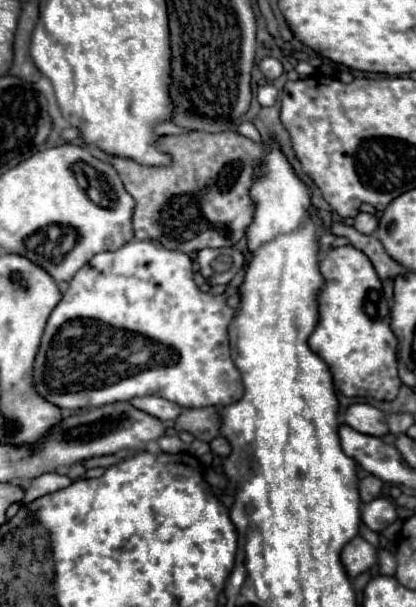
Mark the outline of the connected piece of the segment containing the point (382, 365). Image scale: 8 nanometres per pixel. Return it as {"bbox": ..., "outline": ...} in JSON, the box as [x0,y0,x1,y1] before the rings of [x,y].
{"bbox":[308,247,400,401],"outline":[[[336,247],[330,249],[330,253],[320,261],[320,273],[326,281],[324,289],[318,295],[320,303],[320,321],[314,329],[314,333],[308,339],[310,349],[330,367],[334,385],[340,393],[346,397],[360,397],[360,399],[376,399],[376,401],[394,401],[400,389],[400,379],[398,379],[398,361],[396,361],[396,335],[390,329],[390,309],[388,301],[382,293],[382,283],[368,261],[368,257],[352,247]]]}

